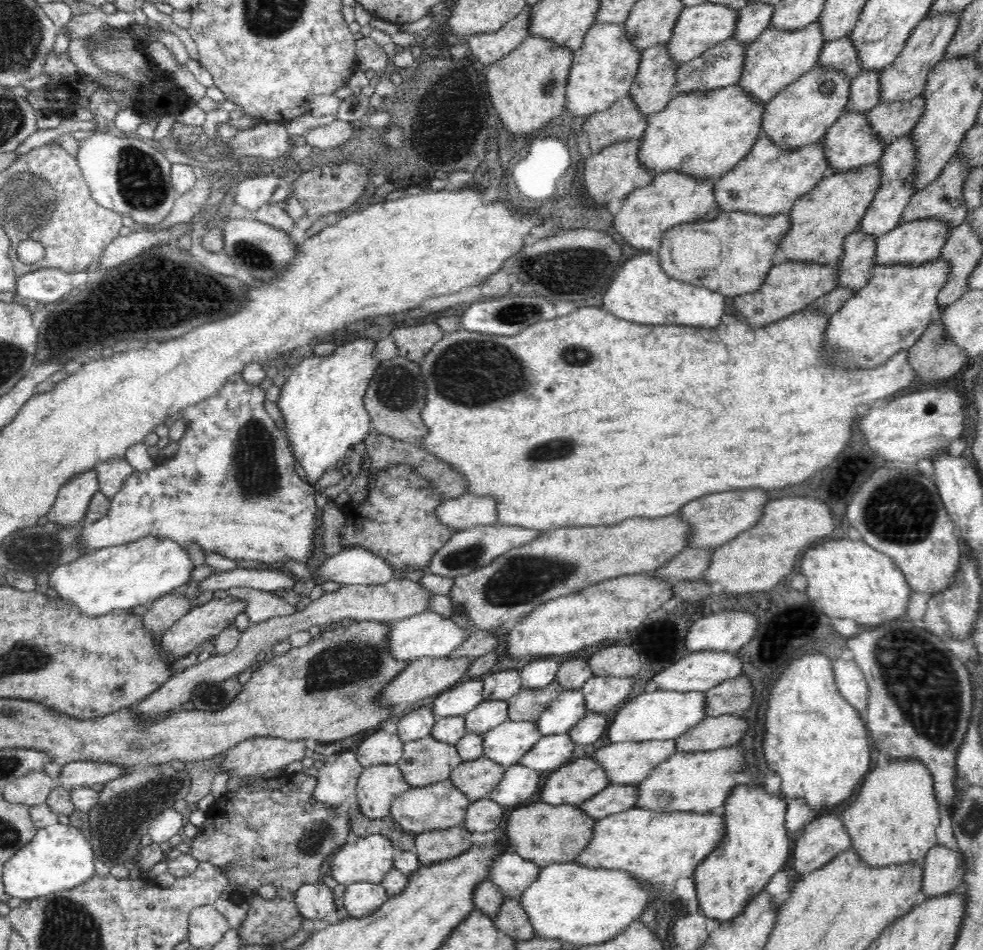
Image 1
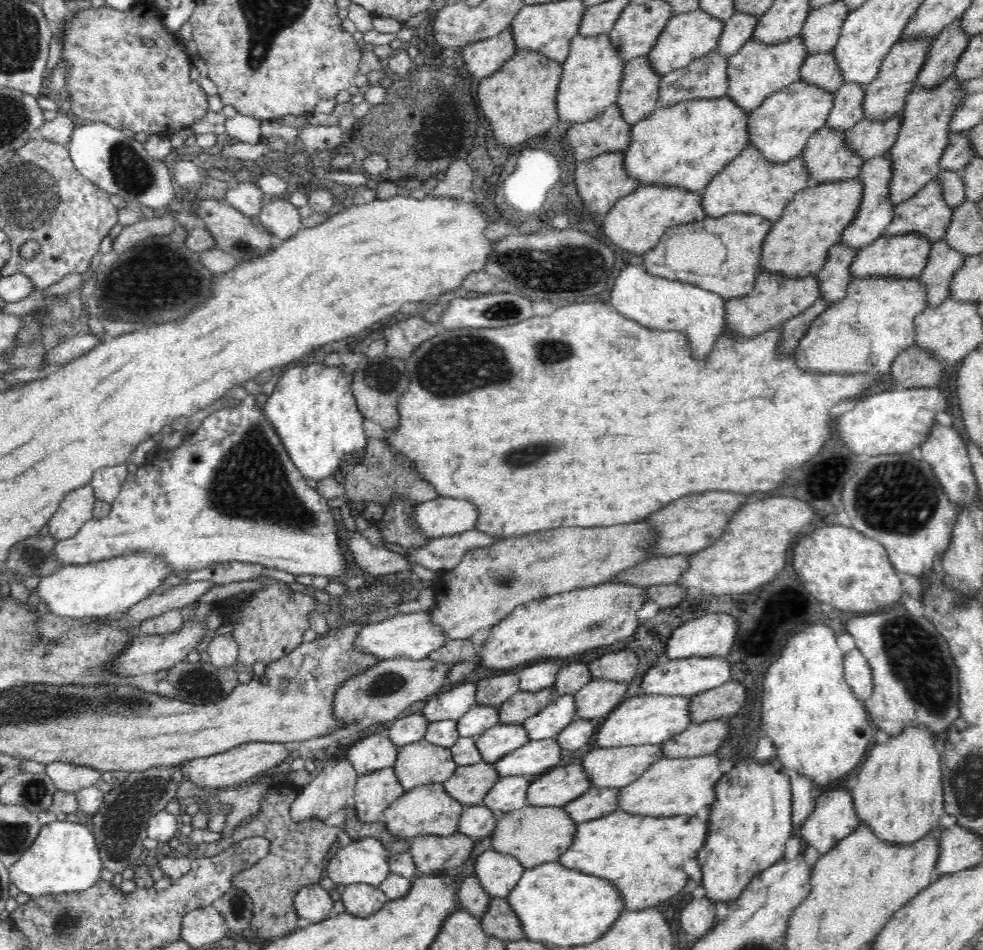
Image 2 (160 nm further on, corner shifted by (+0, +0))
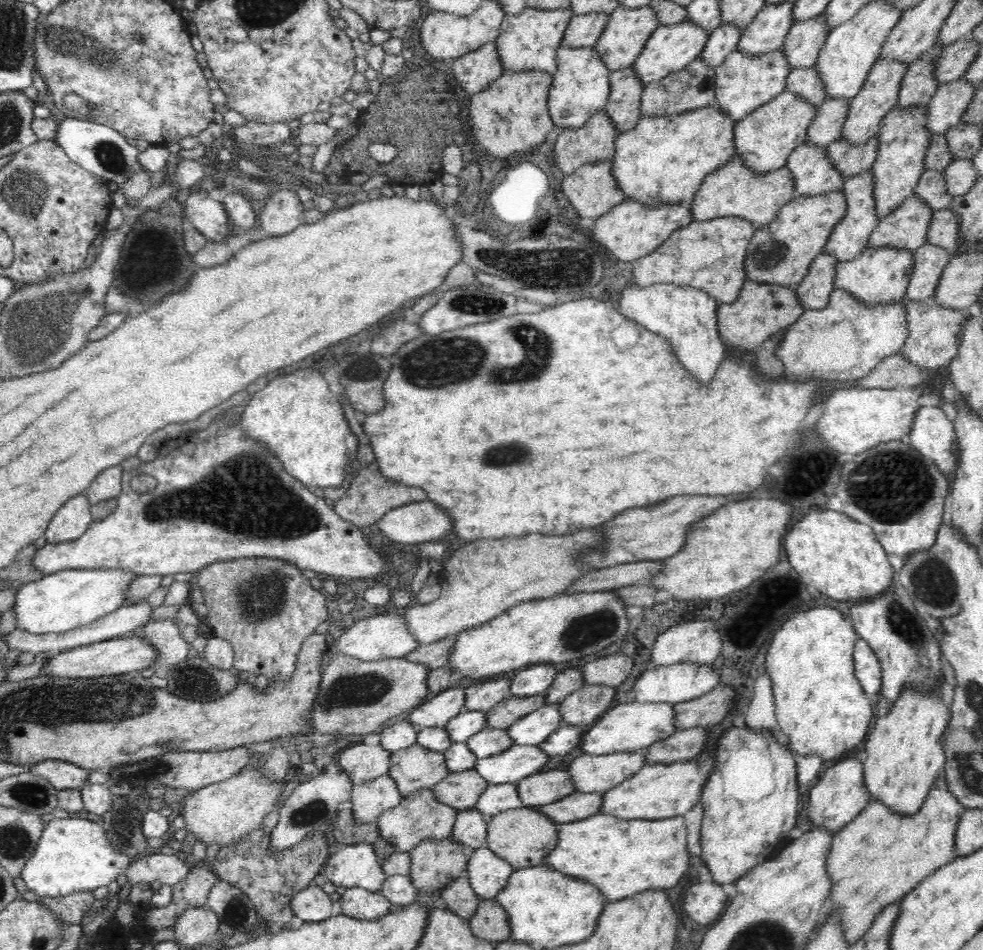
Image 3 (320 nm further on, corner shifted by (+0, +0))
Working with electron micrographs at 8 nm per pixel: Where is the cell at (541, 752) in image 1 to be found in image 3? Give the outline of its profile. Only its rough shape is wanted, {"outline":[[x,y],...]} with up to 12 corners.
{"outline":[[512,745],[479,758],[489,783],[540,772],[549,757],[539,745]]}

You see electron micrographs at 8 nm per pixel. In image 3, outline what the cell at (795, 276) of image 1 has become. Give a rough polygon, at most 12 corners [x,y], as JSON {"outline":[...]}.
{"outline":[[748,280],[719,303],[736,357],[754,353],[804,308],[794,286]]}

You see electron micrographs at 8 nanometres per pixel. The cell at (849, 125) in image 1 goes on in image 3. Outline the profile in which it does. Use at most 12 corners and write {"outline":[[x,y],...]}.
{"outline":[[825,147],[795,148],[785,166],[794,197],[838,191],[846,180]]}

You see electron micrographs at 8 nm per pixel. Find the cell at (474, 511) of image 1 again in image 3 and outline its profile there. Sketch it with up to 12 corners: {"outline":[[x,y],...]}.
{"outline":[[431,500],[389,510],[376,529],[387,542],[448,539],[453,522]]}

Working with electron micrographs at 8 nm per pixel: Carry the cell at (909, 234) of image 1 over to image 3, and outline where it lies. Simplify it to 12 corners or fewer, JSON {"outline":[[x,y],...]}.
{"outline":[[865,248],[837,262],[835,289],[866,306],[905,299],[913,250]]}

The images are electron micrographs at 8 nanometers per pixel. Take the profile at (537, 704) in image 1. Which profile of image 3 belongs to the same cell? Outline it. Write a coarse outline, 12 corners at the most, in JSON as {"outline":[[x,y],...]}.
{"outline":[[545,693],[509,696],[486,711],[486,727],[507,730],[544,705]]}

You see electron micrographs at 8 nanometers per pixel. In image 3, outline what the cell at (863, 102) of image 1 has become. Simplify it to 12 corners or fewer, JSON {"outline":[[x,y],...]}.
{"outline":[[826,99],[805,144],[823,148],[844,132],[852,99]]}

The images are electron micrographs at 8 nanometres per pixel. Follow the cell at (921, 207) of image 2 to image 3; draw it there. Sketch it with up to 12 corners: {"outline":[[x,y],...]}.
{"outline":[[911,194],[878,221],[866,247],[916,250],[934,210]]}

